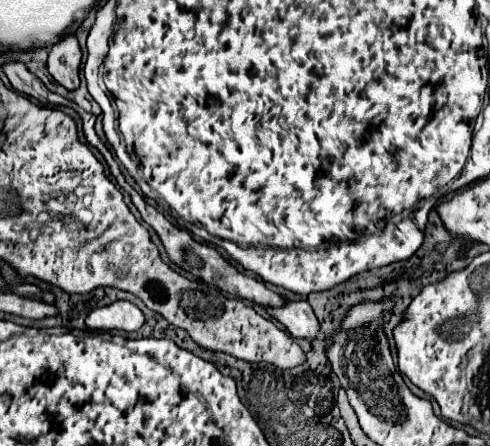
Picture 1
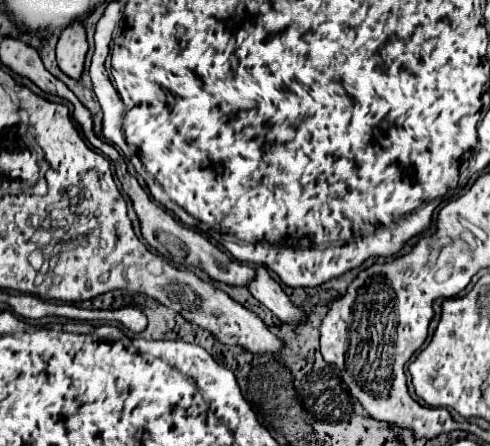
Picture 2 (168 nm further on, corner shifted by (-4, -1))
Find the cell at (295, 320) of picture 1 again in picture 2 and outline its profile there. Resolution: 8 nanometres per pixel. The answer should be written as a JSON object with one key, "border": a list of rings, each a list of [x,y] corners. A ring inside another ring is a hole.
{"border":[[[264,265],[256,267],[256,279],[246,285],[254,299],[258,299],[264,307],[268,307],[280,321],[284,323],[304,323],[304,313],[292,305],[282,287],[270,277]]]}

